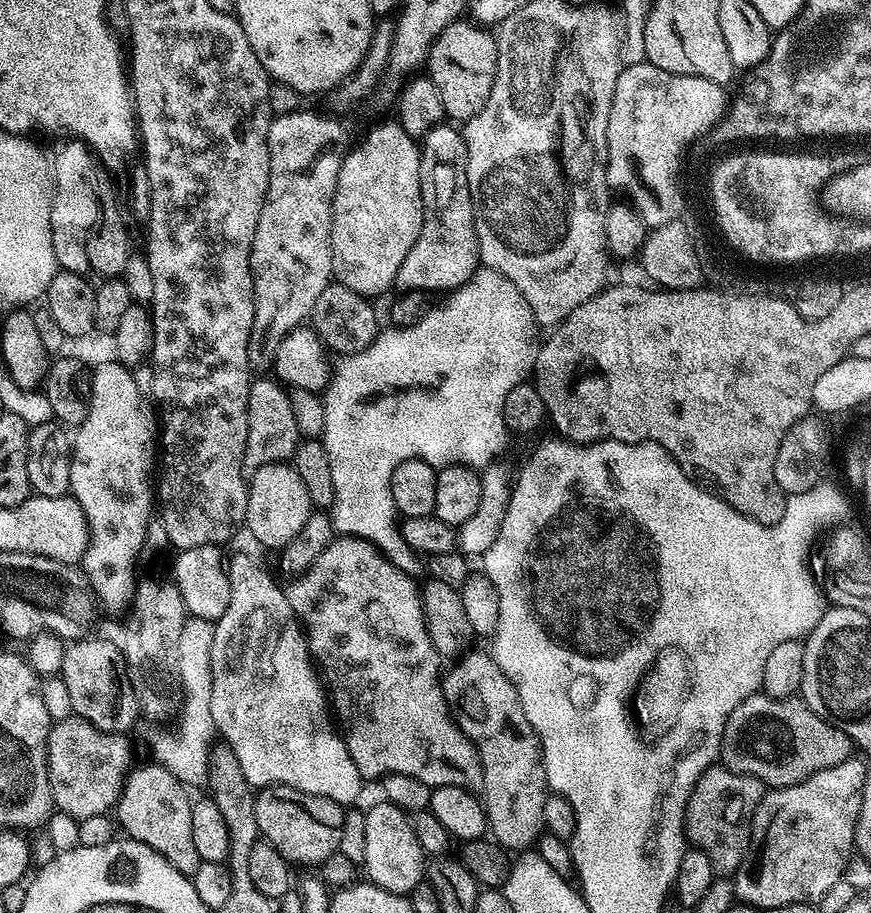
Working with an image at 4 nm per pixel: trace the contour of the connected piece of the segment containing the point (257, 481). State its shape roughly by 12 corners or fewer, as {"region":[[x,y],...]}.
{"region":[[291,463],[248,480],[246,532],[282,550],[314,506]]}

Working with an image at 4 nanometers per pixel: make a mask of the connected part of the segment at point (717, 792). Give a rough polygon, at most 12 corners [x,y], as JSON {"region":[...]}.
{"region":[[710,767],[684,834],[721,877],[744,865],[766,785]]}

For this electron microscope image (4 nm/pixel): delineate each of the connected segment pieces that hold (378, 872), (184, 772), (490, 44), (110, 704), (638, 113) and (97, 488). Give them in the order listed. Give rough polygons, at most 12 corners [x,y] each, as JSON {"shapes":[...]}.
{"shapes":[[[390,803],[364,812],[362,868],[382,890],[408,896],[426,857],[409,813]],[[187,617],[176,647],[181,707],[153,759],[188,788],[208,783],[215,623]],[[453,22],[430,46],[426,75],[452,122],[494,90],[495,35]],[[81,638],[62,670],[75,715],[127,733],[138,705],[119,643]],[[621,67],[608,186],[650,226],[678,208],[677,155],[724,118],[697,76]],[[129,365],[92,368],[71,441],[82,576],[131,605],[154,516],[158,416]]]}

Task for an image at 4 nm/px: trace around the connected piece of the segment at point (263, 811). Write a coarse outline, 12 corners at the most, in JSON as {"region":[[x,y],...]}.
{"region":[[271,784],[255,793],[261,837],[289,865],[336,853],[345,809]]}

